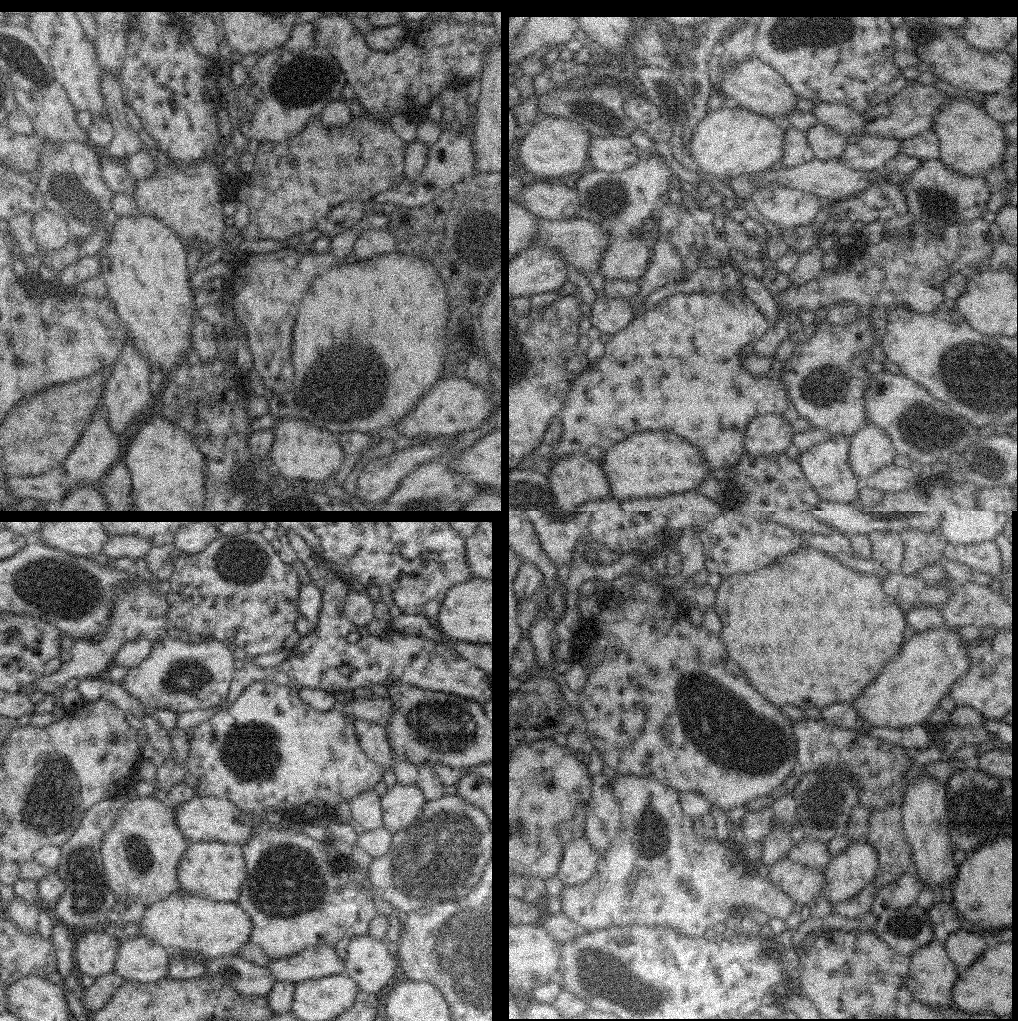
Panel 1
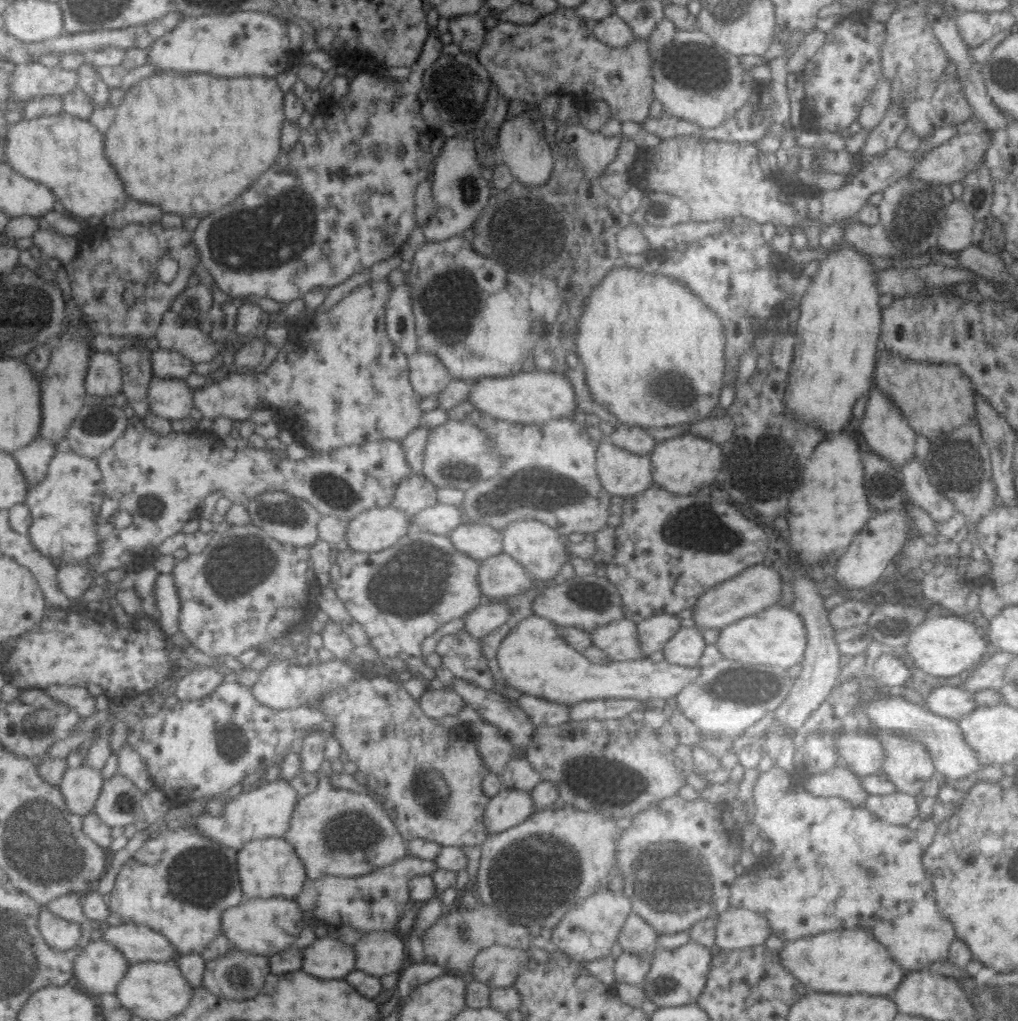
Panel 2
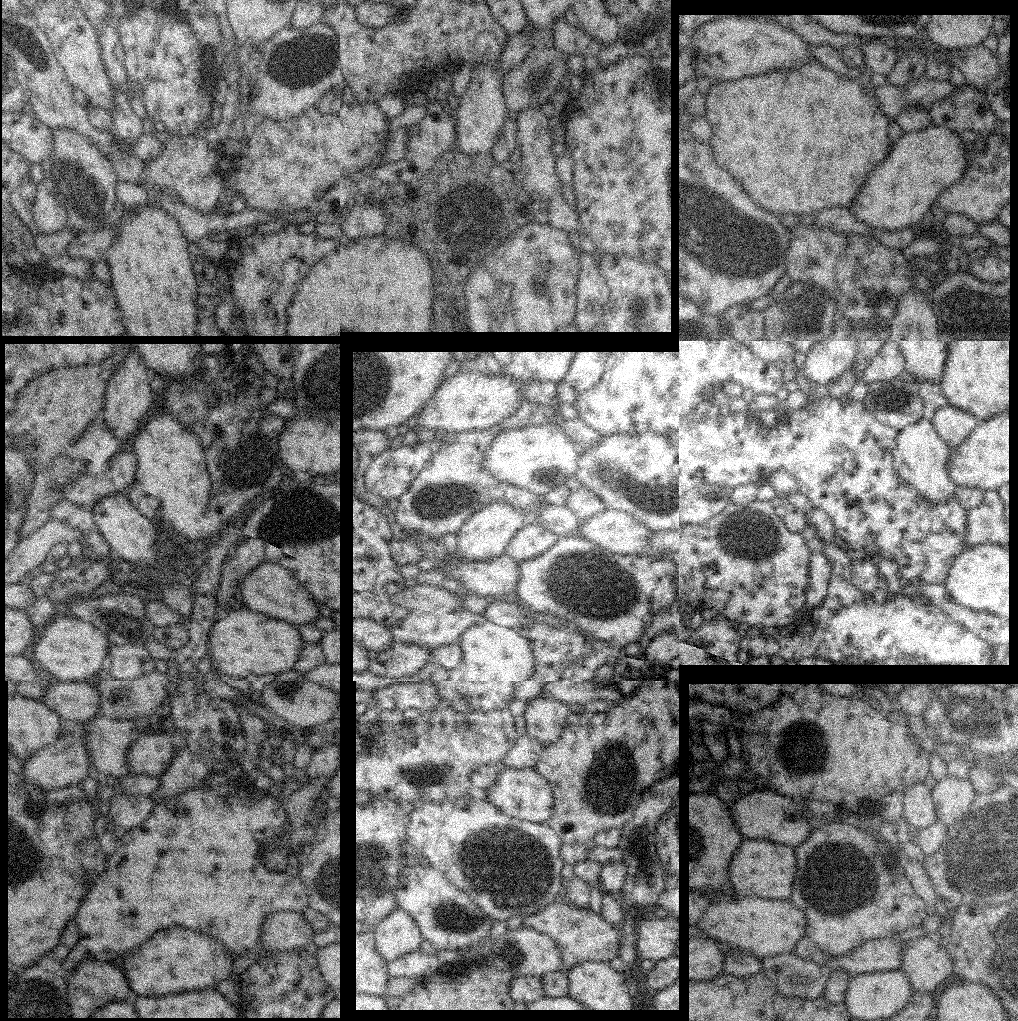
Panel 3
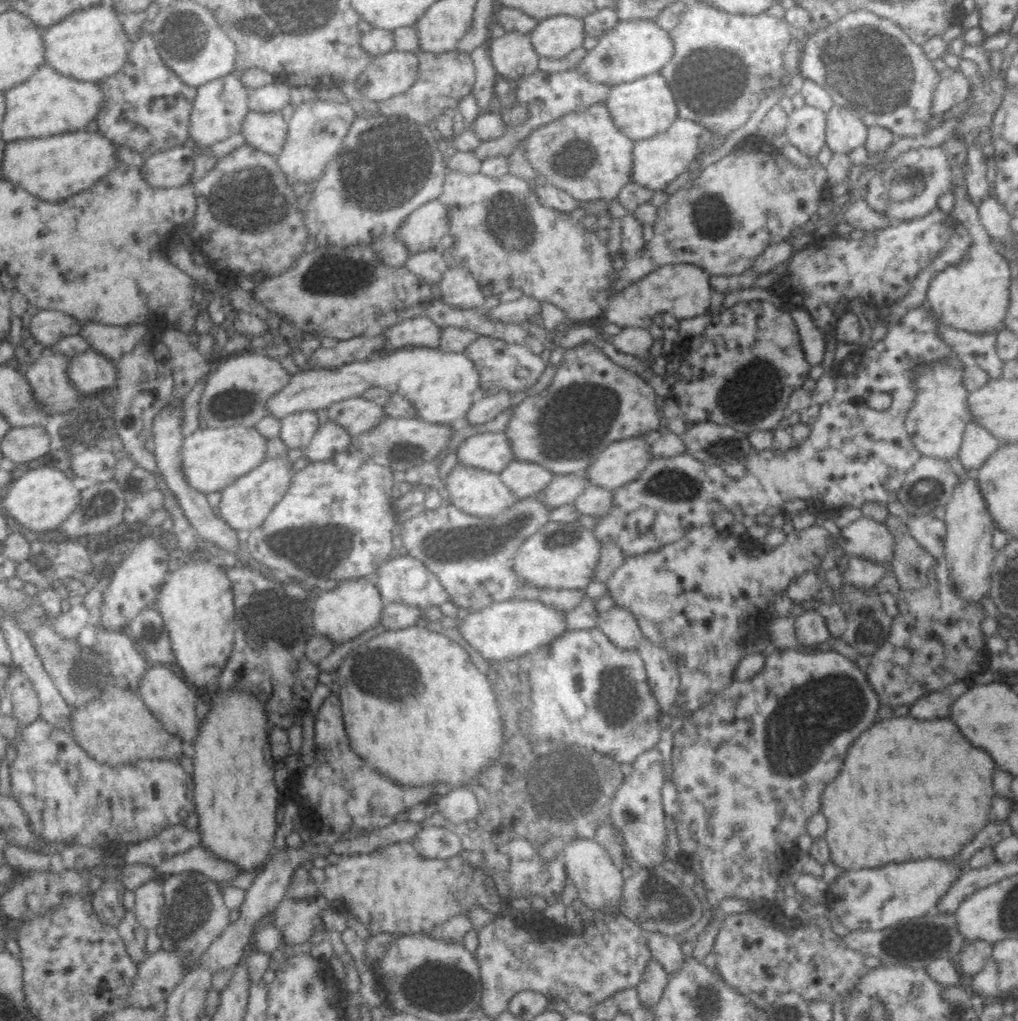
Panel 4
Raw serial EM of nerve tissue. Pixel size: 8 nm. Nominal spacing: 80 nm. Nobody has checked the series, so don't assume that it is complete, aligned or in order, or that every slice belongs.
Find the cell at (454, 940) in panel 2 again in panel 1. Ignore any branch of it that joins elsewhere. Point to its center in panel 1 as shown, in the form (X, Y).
(21, 954)

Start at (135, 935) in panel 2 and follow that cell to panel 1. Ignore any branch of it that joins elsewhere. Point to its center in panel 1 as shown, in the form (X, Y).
(315, 962)

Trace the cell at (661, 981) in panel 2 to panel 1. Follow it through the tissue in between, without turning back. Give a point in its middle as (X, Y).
(826, 467)

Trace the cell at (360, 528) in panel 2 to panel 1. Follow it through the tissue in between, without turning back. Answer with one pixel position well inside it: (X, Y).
(77, 534)

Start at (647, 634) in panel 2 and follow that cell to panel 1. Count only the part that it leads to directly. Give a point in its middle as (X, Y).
(845, 120)

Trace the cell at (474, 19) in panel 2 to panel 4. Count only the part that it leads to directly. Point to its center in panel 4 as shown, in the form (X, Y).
(666, 950)

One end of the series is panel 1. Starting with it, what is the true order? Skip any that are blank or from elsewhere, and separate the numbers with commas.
1, 3, 4, 2

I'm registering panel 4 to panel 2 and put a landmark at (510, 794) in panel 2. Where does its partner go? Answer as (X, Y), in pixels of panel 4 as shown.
(432, 237)

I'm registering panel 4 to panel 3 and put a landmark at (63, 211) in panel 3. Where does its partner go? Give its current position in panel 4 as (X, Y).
(164, 904)

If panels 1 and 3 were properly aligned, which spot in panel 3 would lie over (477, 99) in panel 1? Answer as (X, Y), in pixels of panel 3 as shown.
(466, 75)

